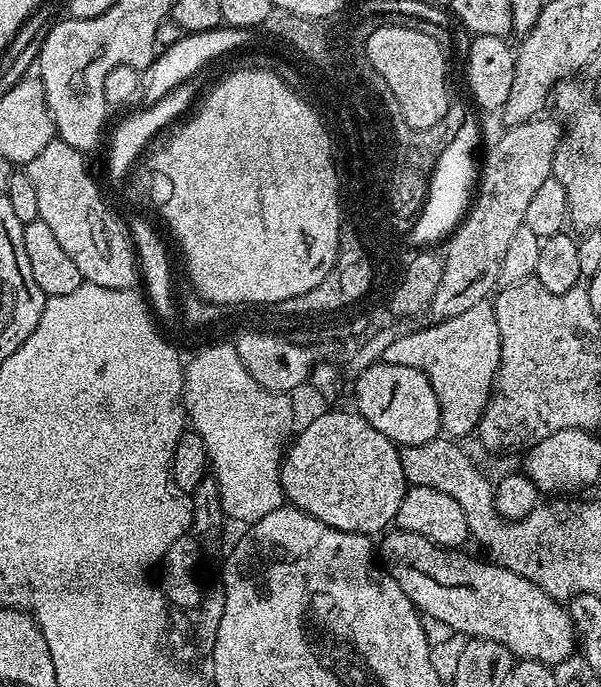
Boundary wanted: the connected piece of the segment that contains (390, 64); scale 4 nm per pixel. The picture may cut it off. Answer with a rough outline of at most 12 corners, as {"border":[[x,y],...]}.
{"border":[[382,26],[370,65],[411,128],[443,121],[450,91],[434,37]]}

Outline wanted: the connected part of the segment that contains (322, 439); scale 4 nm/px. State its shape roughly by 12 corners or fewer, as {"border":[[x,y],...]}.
{"border":[[355,410],[287,445],[291,507],[363,536],[410,487],[400,448]]}

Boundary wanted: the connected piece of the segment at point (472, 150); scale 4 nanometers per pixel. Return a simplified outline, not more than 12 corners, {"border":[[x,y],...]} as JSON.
{"border":[[468,114],[442,150],[408,240],[456,231],[478,180],[480,124]]}

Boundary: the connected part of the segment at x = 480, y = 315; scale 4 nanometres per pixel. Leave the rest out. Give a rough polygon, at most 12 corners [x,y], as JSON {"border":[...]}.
{"border":[[491,303],[401,331],[383,363],[434,386],[449,437],[477,431],[502,342]]}

